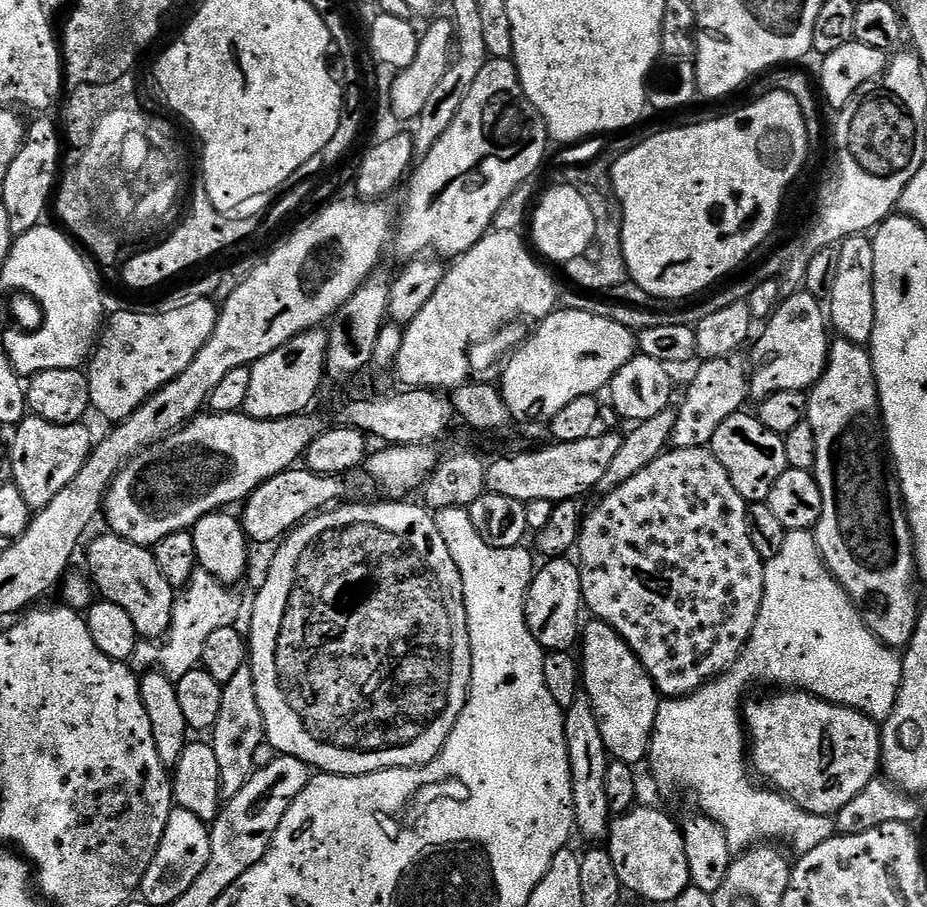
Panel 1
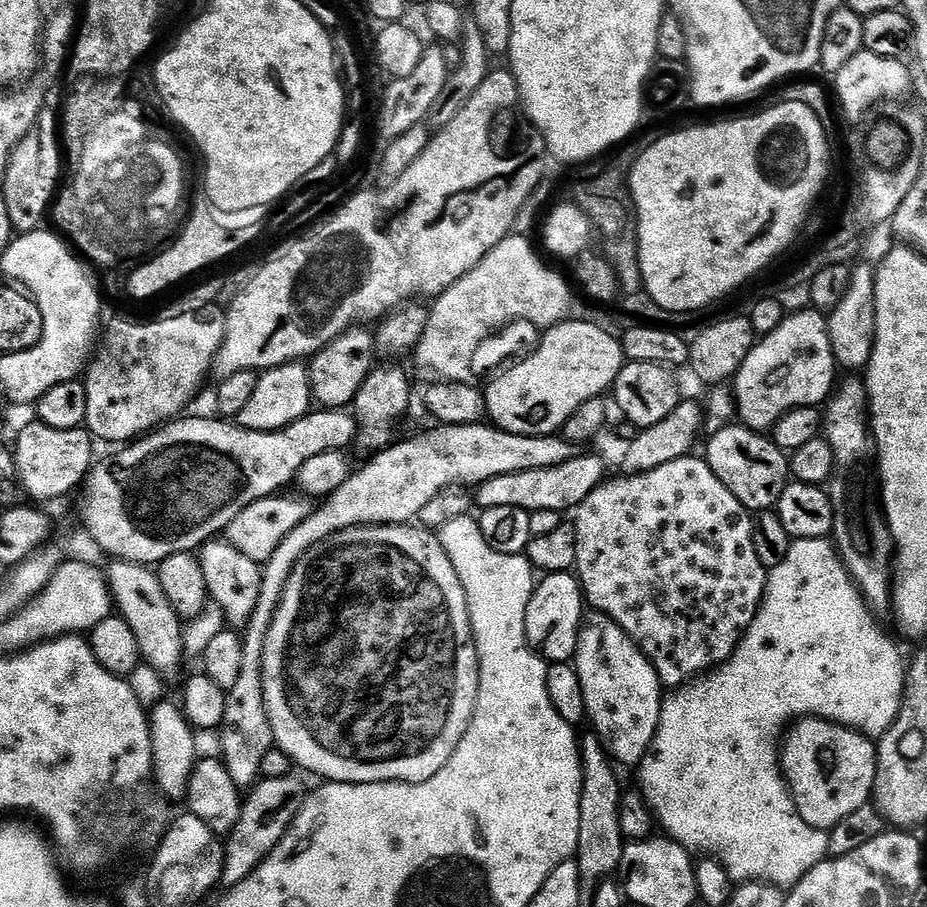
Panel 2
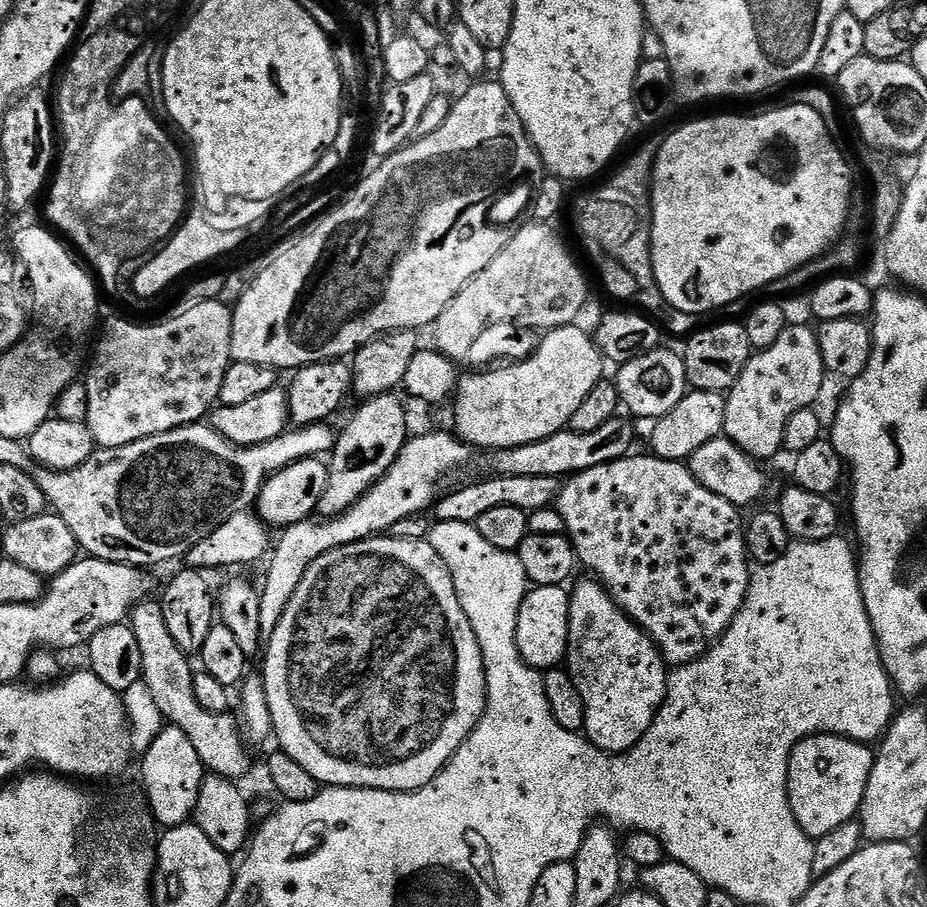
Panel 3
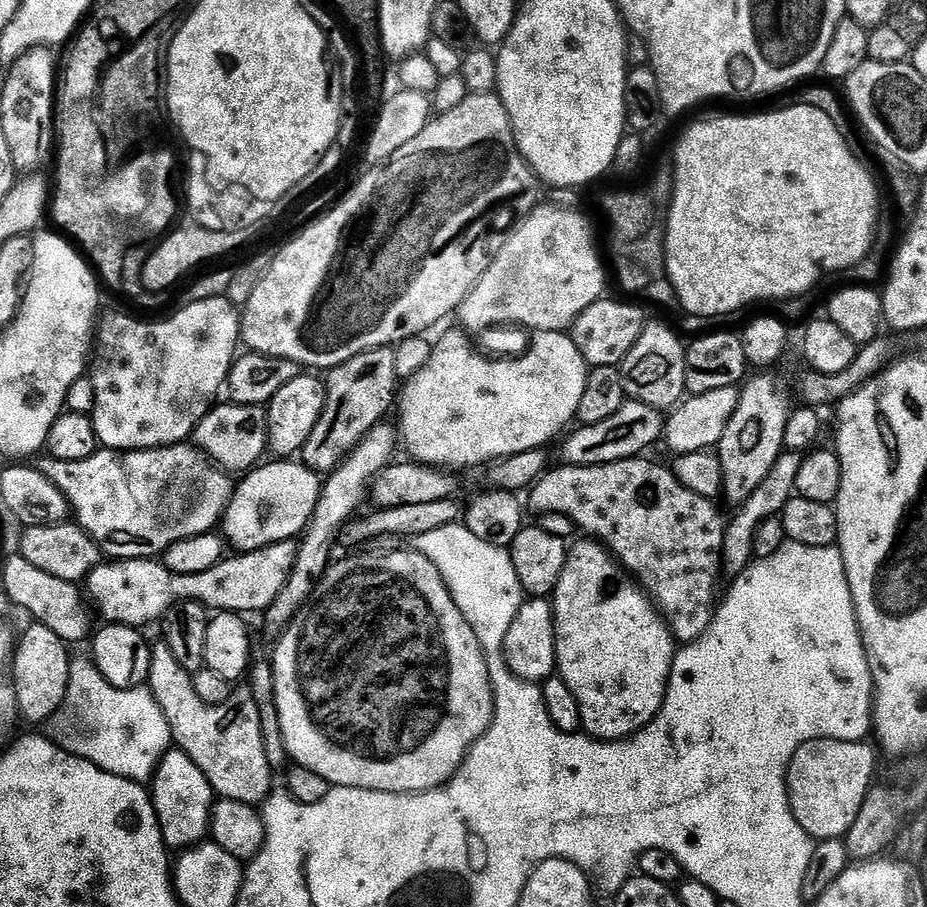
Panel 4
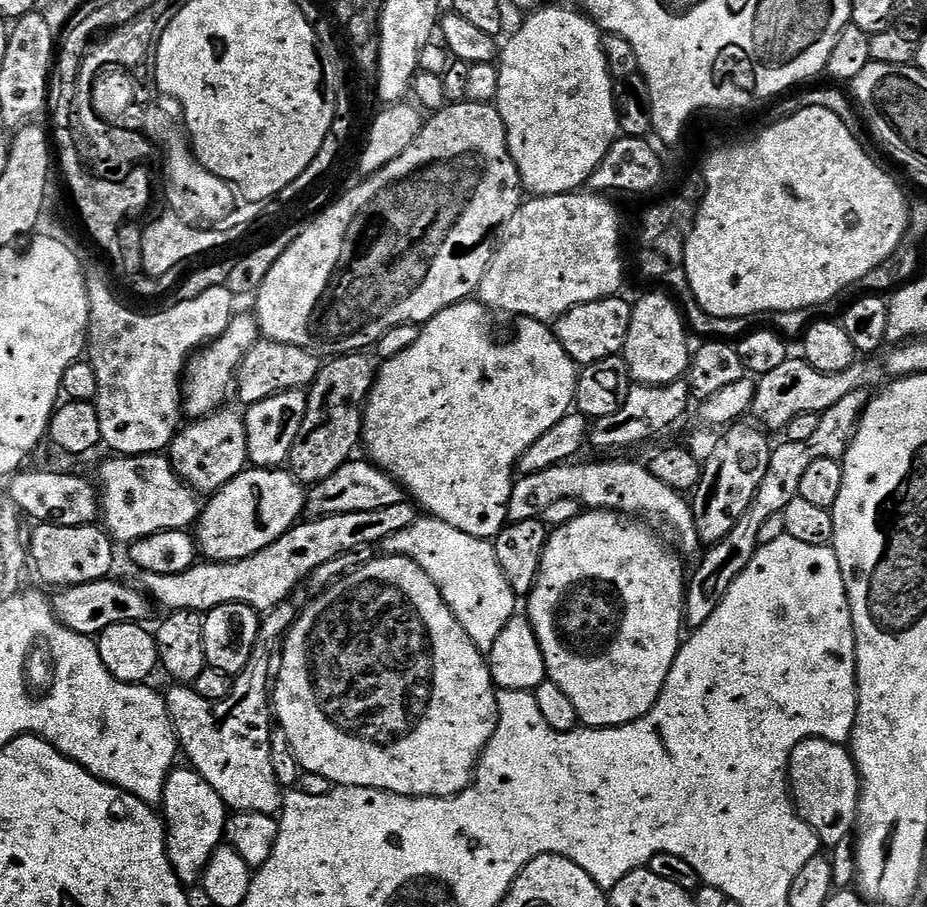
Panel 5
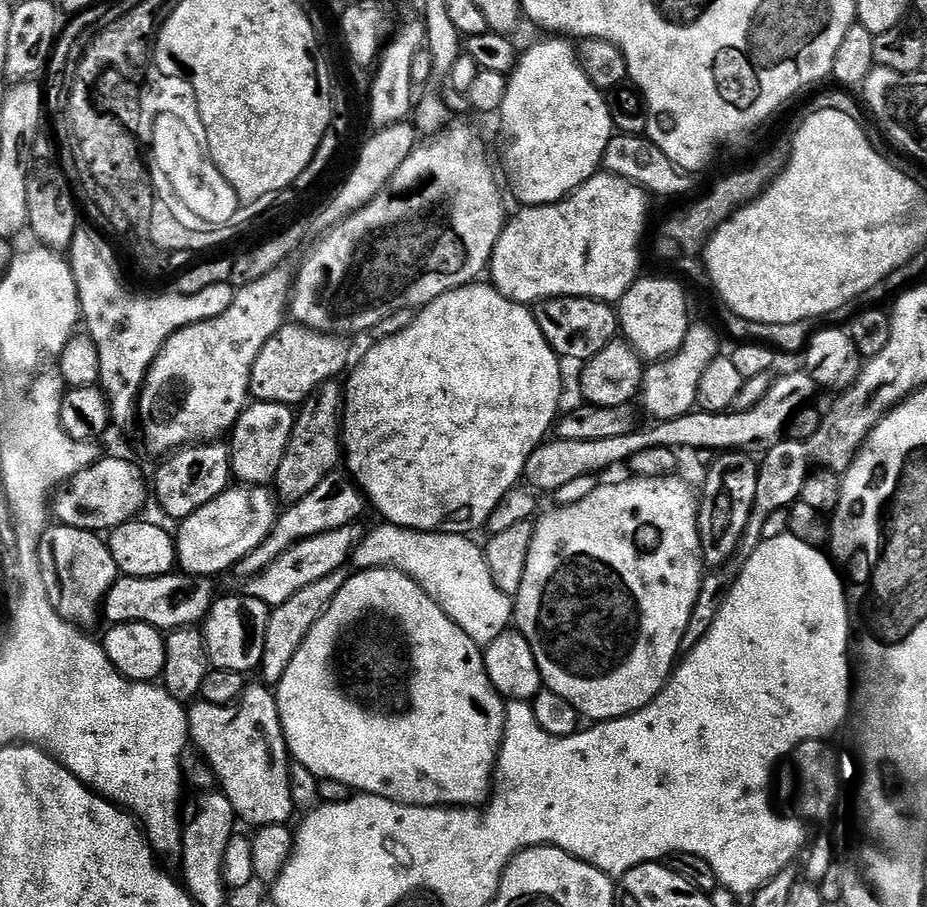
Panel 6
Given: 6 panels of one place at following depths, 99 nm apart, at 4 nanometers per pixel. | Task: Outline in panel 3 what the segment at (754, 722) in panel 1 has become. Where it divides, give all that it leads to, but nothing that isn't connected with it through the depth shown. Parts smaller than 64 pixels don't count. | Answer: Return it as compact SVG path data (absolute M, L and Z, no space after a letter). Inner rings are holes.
M831 734L807 736L792 749L792 756L788 759L788 801L790 810L804 833L819 838L830 834L830 830L838 830L838 826L857 819L862 798L866 794L866 782L870 778L873 759L873 749L867 743Z

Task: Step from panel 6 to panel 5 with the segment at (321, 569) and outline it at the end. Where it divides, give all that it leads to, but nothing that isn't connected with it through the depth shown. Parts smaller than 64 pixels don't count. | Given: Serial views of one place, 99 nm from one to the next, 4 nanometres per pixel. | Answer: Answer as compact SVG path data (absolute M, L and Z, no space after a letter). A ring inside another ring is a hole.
M412 502L386 506L386 510L308 518L297 522L291 530L282 534L282 538L270 542L270 546L258 550L258 554L253 556L241 560L197 562L178 574L140 572L138 584L159 607L161 604L168 612L189 608L191 612L207 614L218 606L245 604L258 613L266 614L274 606L293 599L292 591L300 583L304 584L316 567L368 545L383 545L390 534L406 530L406 526L417 518L418 508Z

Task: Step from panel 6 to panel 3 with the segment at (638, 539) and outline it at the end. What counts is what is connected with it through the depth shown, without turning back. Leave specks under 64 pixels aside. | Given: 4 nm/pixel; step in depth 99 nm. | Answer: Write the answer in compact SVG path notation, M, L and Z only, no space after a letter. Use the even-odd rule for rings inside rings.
M591 579L582 581L576 589L573 587L568 597L570 622L566 670L572 675L574 686L578 686L578 694L582 694L586 706L583 735L604 752L628 752L644 737L646 730L650 730L656 711L664 705L670 672L650 637L617 606L599 579Z

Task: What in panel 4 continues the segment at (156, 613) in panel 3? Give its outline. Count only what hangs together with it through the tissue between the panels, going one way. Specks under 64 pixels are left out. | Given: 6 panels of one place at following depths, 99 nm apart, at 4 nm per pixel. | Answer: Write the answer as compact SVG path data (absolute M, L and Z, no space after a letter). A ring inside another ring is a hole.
M162 642L151 645L150 674L146 686L154 694L158 706L162 706L162 714L166 714L166 722L172 731L172 739L175 747L185 752L191 760L206 774L213 793L217 797L234 802L246 802L253 806L263 805L268 798L268 793L273 791L272 777L274 771L267 764L265 747L263 746L262 726L259 722L258 706L248 690L237 691L226 702L218 702L218 706L210 706L194 694L194 682L192 673L182 670L178 666L178 658L170 654L170 646Z

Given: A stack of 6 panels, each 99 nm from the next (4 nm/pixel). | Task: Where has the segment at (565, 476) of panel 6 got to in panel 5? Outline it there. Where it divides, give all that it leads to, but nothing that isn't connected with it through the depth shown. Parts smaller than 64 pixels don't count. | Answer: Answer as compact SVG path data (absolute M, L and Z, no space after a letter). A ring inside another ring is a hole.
M789 358L782 362L782 366L777 366L770 370L770 374L756 380L756 396L750 412L769 433L775 434L779 428L780 431L787 429L788 424L798 418L798 414L830 410L830 406L846 398L846 394L861 391L871 376L871 366L863 362L851 364L844 372L820 372L803 358Z

